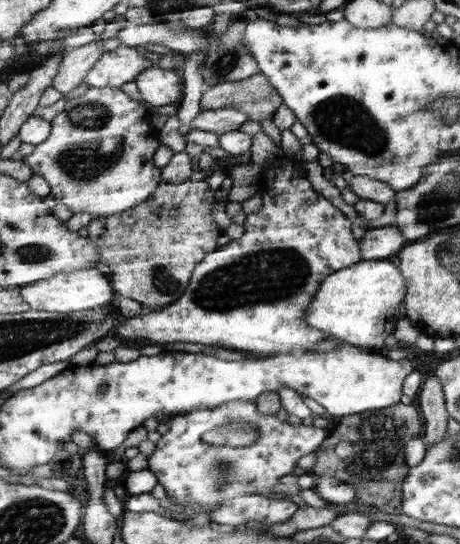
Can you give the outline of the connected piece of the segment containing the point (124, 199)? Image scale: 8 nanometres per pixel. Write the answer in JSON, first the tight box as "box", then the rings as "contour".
{"box":[24,87,162,217],"contour":[[[89,87],[85,94],[77,96],[66,102],[64,110],[56,115],[51,121],[50,135],[41,143],[35,145],[35,150],[27,156],[24,160],[32,168],[33,172],[41,175],[51,187],[50,199],[54,202],[60,202],[67,206],[73,214],[78,212],[89,212],[93,217],[109,217],[112,214],[123,213],[133,209],[134,206],[142,205],[150,199],[151,194],[155,192],[162,180],[162,169],[155,163],[154,154],[159,148],[159,130],[155,130],[151,126],[151,116],[153,112],[149,112],[145,106],[141,106],[137,100],[131,100],[123,90],[119,88],[91,88]]]}

